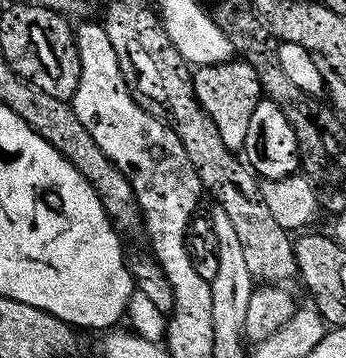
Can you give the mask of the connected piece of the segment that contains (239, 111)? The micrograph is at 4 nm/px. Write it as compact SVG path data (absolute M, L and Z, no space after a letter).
M240 59L218 61L215 65L199 65L193 69L193 86L203 111L207 111L211 119L215 119L215 127L219 127L223 143L227 143L227 147L231 150L244 150L247 123L257 104L263 100L261 84L255 71L251 71L248 63Z

